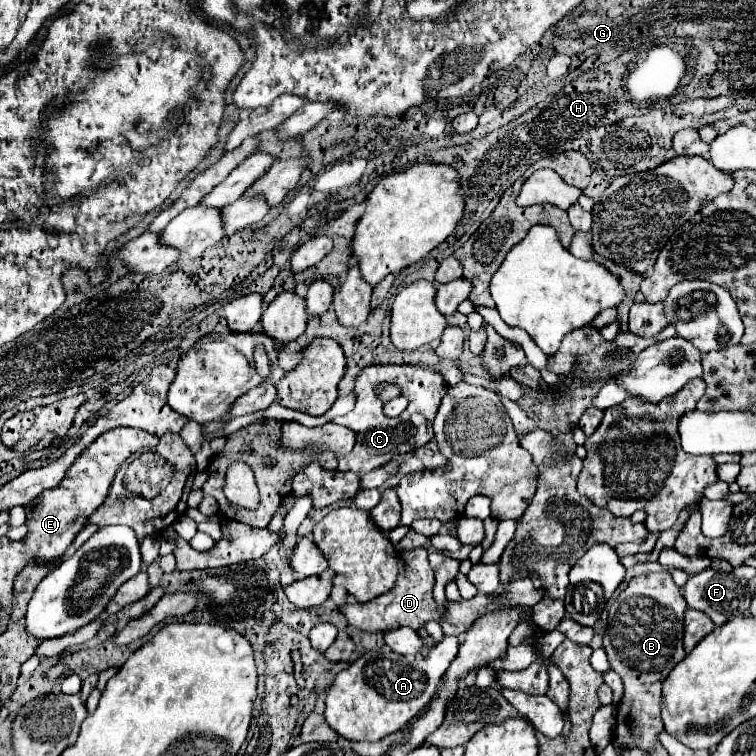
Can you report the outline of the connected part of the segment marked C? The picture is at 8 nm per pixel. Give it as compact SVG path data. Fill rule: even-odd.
M370 365L364 367L358 375L358 383L354 387L356 393L356 407L354 411L336 417L334 421L346 427L354 427L358 431L356 447L352 453L338 459L340 471L356 471L356 473L368 473L376 467L382 467L390 463L398 455L406 455L422 445L426 445L432 437L432 421L436 417L436 409L440 407L440 401L444 393L448 391L448 385L440 373L434 373L430 369L422 369L418 365ZM384 383L398 385L402 389L402 395L406 395L408 409L396 417L388 419L382 413L384 403L378 399L378 389Z

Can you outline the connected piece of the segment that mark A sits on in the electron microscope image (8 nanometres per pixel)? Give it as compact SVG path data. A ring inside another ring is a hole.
M444 637L426 657L406 659L394 651L368 651L360 655L348 669L340 671L330 685L324 711L326 723L350 741L380 741L396 733L430 703L458 647L458 637Z

